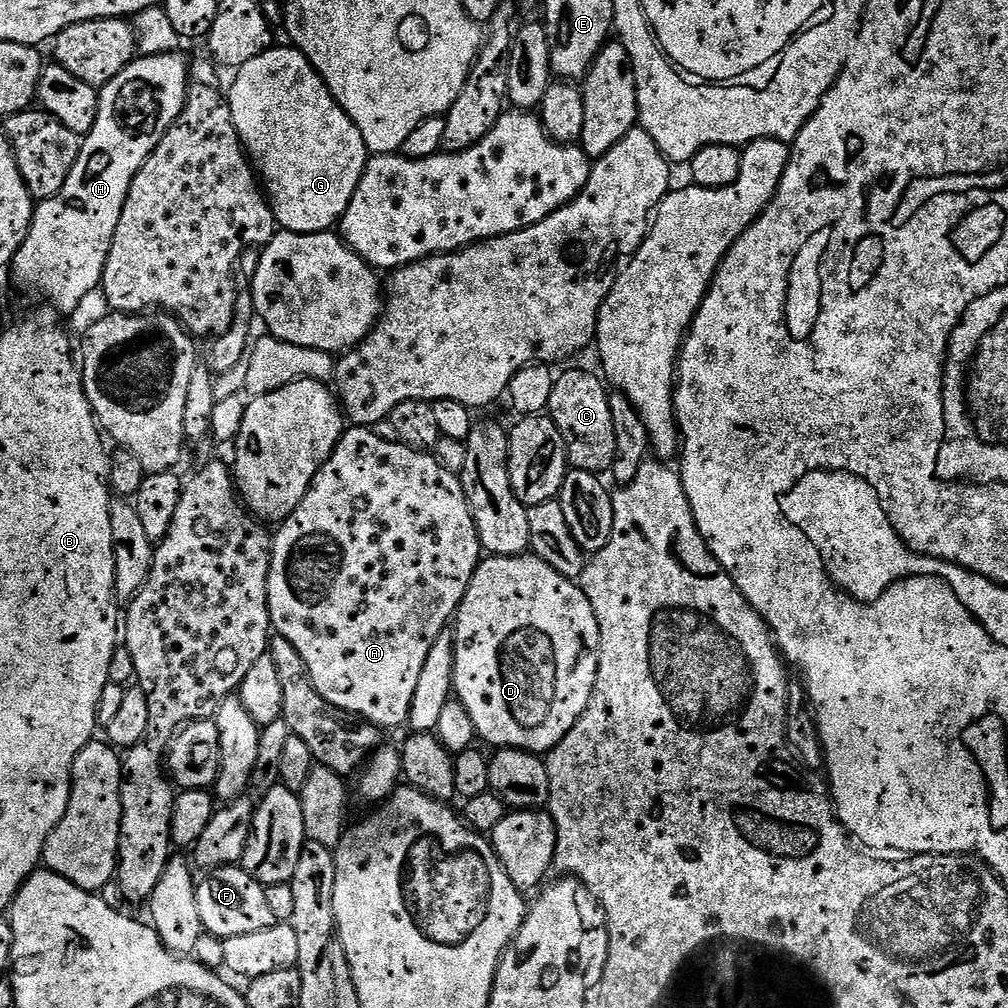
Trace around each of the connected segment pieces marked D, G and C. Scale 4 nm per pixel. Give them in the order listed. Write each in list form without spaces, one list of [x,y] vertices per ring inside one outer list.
[[[535,554],[481,559],[454,617],[455,699],[466,706],[477,737],[493,749],[521,748],[547,754],[566,738],[586,710],[600,665],[598,618],[575,579],[558,574]]]
[[[273,46],[267,48],[265,52],[258,54],[258,58],[250,58],[250,62],[246,62],[241,68],[235,69],[234,76],[236,76],[236,81],[233,82],[232,89],[227,89],[226,92],[228,105],[230,106],[230,114],[234,118],[234,126],[240,135],[240,142],[244,146],[245,153],[250,157],[259,179],[262,181],[262,188],[266,193],[267,202],[272,207],[273,214],[276,215],[277,225],[283,231],[297,232],[298,234],[326,232],[335,229],[346,214],[346,206],[350,206],[350,198],[354,198],[354,190],[358,186],[358,182],[364,173],[364,168],[369,162],[370,153],[368,147],[364,145],[364,139],[358,130],[358,126],[346,114],[346,110],[342,105],[333,98],[328,85],[317,74],[316,67],[306,59],[299,48],[295,46],[287,47],[279,48],[279,46]]]
[[[592,372],[559,373],[554,382],[554,390],[550,390],[546,412],[566,442],[569,465],[573,469],[604,474],[611,469],[616,457],[616,435],[614,418],[610,418],[610,392],[605,381],[597,376]]]

